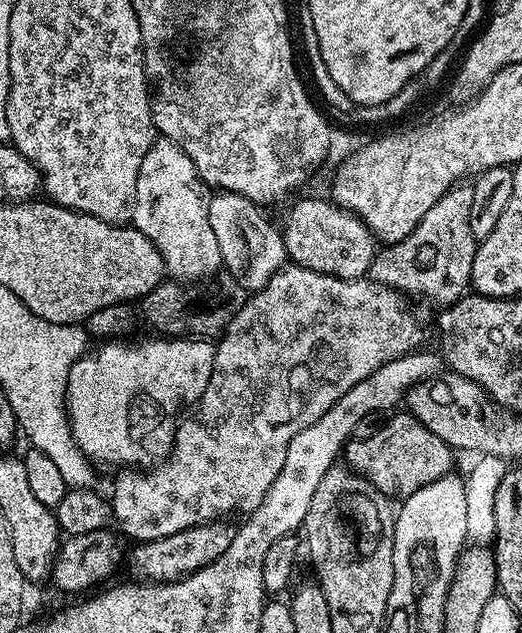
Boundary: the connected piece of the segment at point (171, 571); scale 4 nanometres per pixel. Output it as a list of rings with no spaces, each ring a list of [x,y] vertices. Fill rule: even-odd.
[[[210,522],[207,524],[196,524],[187,530],[179,530],[179,534],[171,534],[167,538],[158,540],[146,540],[138,543],[137,548],[128,553],[127,568],[134,572],[136,579],[141,582],[152,582],[155,584],[170,584],[173,580],[181,580],[191,573],[199,571],[203,566],[215,562],[227,546],[231,546],[234,525],[225,524],[229,522]]]

